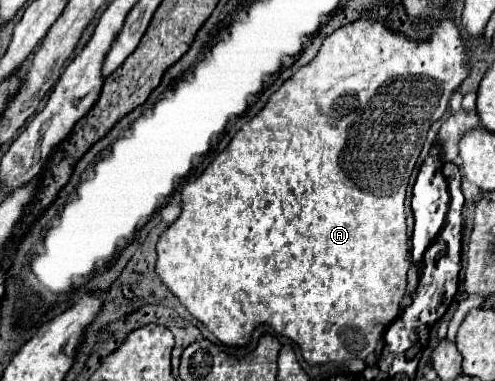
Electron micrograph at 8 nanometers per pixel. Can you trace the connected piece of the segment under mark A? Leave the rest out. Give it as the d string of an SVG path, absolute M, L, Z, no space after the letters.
M360 19L336 29L324 39L318 55L270 95L264 109L234 135L230 145L206 167L206 171L182 187L182 213L162 233L156 245L156 273L160 275L162 283L178 297L178 301L194 319L202 321L222 343L230 347L246 345L252 329L258 323L270 323L278 333L296 341L304 359L312 365L326 361L366 359L380 345L388 325L400 315L400 303L406 293L406 273L410 269L410 261L406 257L408 243L404 213L408 179L418 161L430 125L444 115L450 95L468 75L466 61L468 57L460 39L460 31L452 19L444 19L426 43L416 43L406 35L394 35L384 27L384 23L372 19Z

